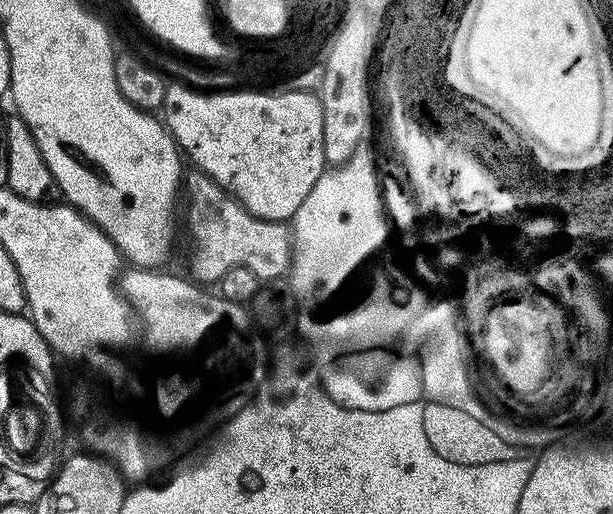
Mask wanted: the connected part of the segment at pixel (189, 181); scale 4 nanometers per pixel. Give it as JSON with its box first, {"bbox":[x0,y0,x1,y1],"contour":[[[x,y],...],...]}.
{"bbox":[182,170,292,282],"contour":[[[192,170],[192,173],[187,173],[186,179],[182,184],[182,220],[188,223],[188,268],[187,271],[191,273],[197,281],[208,282],[204,280],[212,280],[212,282],[218,282],[222,278],[222,274],[226,274],[226,270],[230,270],[234,266],[246,266],[246,270],[254,270],[254,274],[260,276],[261,281],[270,281],[276,277],[283,277],[288,271],[288,265],[290,263],[290,245],[292,243],[292,233],[287,223],[278,220],[263,220],[262,218],[250,214],[250,210],[246,210],[240,205],[239,202],[222,186],[218,186],[218,182],[214,182],[205,173],[199,170]]]}

